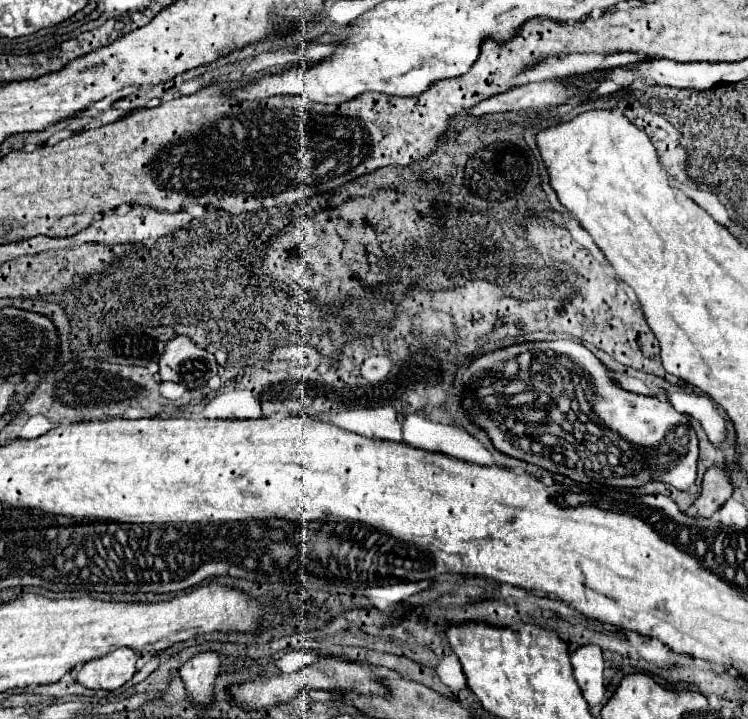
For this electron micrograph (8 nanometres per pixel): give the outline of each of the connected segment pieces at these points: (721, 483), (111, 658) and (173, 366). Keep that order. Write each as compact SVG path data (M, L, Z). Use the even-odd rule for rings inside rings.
M710 467L704 473L702 481L702 493L694 501L694 507L700 517L712 517L712 513L732 495L732 485L728 479L728 473L718 467Z
M122 647L104 657L84 663L78 669L76 681L88 689L114 691L134 677L136 661L138 661L136 651Z
M186 335L168 341L158 363L162 381L184 383L188 389L196 389L196 385L216 375L218 369L216 357L206 349L198 349Z

